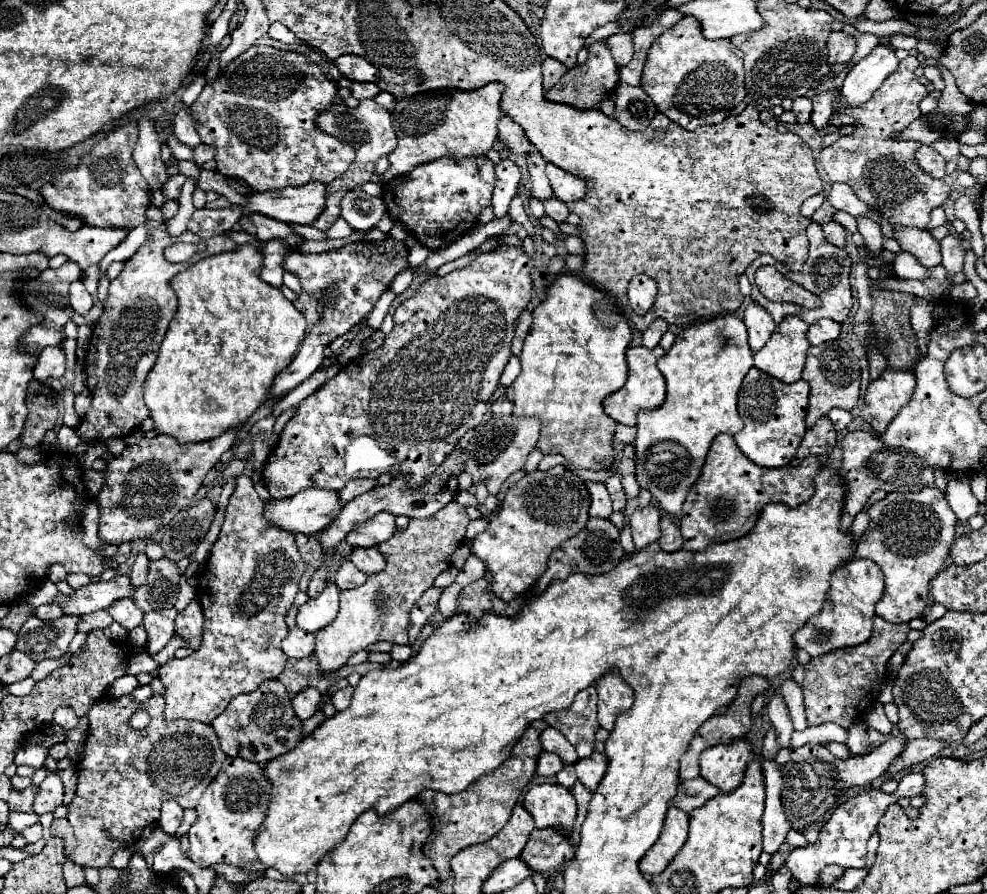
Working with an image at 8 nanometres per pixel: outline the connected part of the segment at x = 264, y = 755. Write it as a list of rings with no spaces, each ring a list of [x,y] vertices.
[[[265,680],[257,690],[233,698],[233,704],[229,704],[227,710],[211,722],[211,726],[215,728],[221,750],[227,756],[241,756],[257,764],[265,764],[267,760],[293,750],[303,738],[301,720],[295,716],[291,698],[279,680]]]

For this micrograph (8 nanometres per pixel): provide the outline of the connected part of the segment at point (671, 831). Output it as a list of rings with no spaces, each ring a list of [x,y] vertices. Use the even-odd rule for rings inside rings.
[[[671,806],[665,816],[663,832],[659,840],[649,848],[649,852],[645,852],[645,856],[641,858],[639,870],[643,874],[661,874],[675,858],[675,854],[681,850],[681,846],[687,842],[687,830],[689,816],[683,810]]]

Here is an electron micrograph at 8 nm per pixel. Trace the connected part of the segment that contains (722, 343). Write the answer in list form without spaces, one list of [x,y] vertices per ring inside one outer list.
[[[735,314],[717,316],[715,320],[693,324],[677,334],[671,350],[657,362],[667,380],[667,398],[659,408],[637,414],[635,462],[637,482],[649,490],[671,516],[681,518],[681,506],[687,490],[701,474],[707,450],[721,432],[737,434],[743,420],[737,412],[737,392],[749,368],[753,352],[747,344],[747,328]]]

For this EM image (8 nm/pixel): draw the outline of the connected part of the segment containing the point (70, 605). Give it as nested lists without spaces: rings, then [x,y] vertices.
[[[117,574],[109,582],[91,582],[87,588],[75,590],[73,596],[63,606],[65,614],[91,614],[103,608],[109,608],[119,598],[133,598],[135,586],[131,584],[129,574]]]

